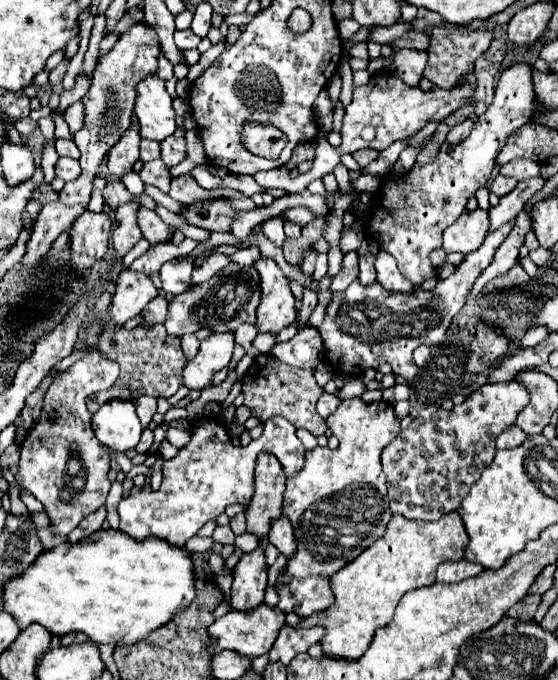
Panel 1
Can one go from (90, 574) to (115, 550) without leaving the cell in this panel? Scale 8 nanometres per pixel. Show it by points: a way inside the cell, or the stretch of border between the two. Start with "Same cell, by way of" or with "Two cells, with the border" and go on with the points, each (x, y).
Same cell, by way of (113, 546)

